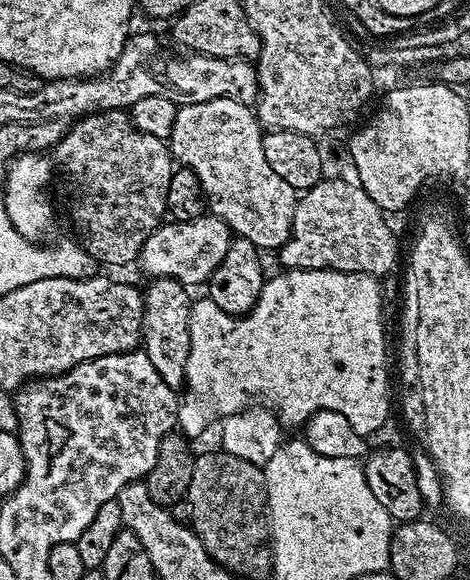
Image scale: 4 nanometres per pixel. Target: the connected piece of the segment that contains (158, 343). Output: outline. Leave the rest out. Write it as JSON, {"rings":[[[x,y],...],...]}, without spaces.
{"rings":[[[154,278],[148,288],[144,288],[145,312],[141,326],[141,343],[151,357],[151,363],[159,372],[159,377],[167,386],[181,389],[186,386],[187,357],[191,353],[191,329],[189,328],[190,292],[177,279]]]}

